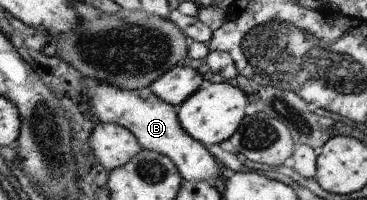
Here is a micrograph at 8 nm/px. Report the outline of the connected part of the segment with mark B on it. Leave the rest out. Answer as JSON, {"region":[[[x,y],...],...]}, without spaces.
{"region":[[[88,80],[86,84],[90,90],[90,106],[101,123],[120,124],[130,129],[143,150],[170,157],[179,170],[180,177],[186,182],[214,183],[224,172],[228,174],[222,163],[180,125],[179,107],[160,100],[150,88],[124,90],[108,82],[88,82]]]}

